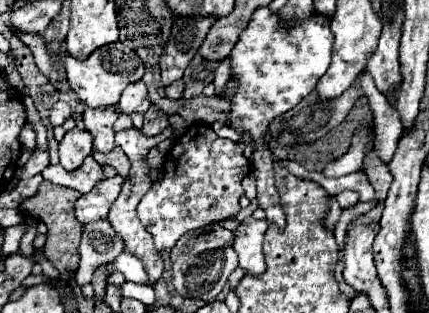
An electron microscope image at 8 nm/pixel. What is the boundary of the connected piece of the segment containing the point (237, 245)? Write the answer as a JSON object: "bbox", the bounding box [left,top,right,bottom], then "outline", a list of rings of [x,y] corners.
{"bbox":[234,217,268,275],"outline":[[[248,217],[240,223],[238,229],[234,229],[234,249],[240,257],[240,267],[246,273],[260,275],[264,273],[264,255],[262,255],[262,241],[264,233],[268,229],[266,219],[254,219]]]}

